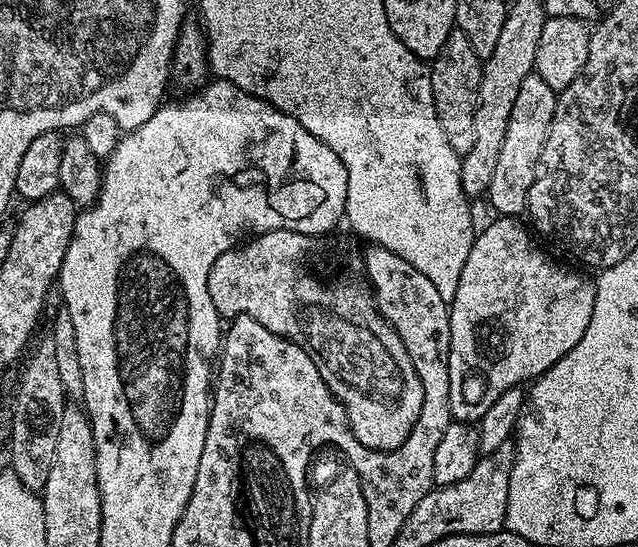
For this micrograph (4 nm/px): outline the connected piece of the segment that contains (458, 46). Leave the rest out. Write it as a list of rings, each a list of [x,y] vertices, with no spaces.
[[[452,28],[449,38],[445,38],[445,46],[441,46],[435,59],[430,61],[429,75],[433,86],[435,117],[437,122],[441,122],[445,142],[449,142],[449,146],[453,146],[453,150],[460,154],[467,152],[469,146],[473,146],[473,137],[477,134],[475,115],[482,73],[483,61],[477,58],[469,38],[465,38],[459,28]]]

